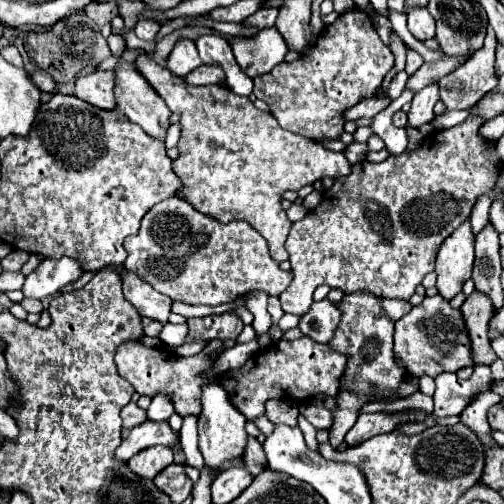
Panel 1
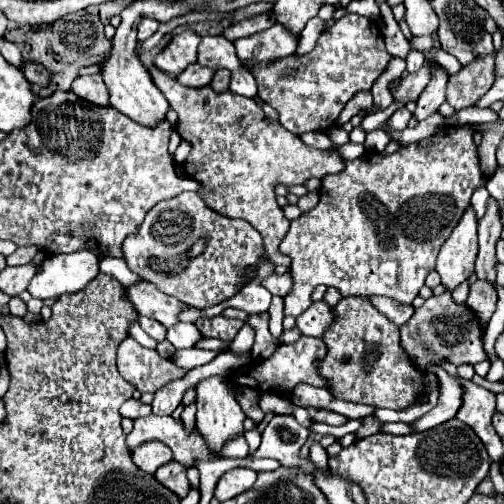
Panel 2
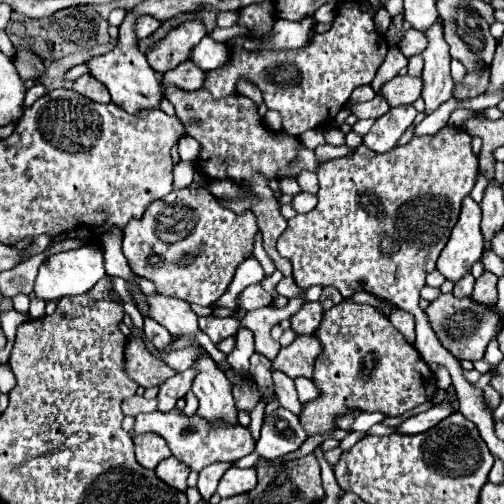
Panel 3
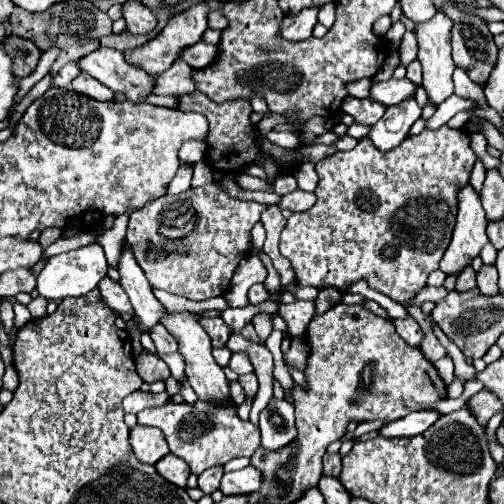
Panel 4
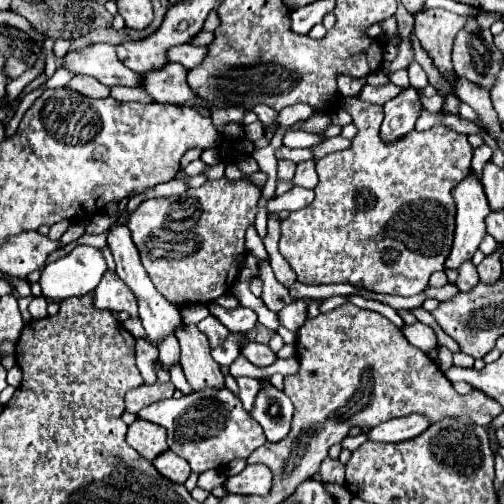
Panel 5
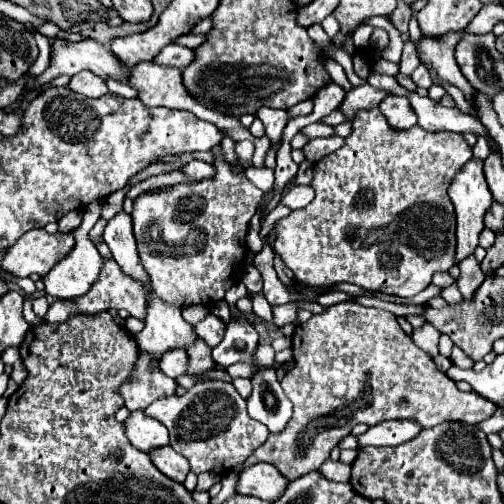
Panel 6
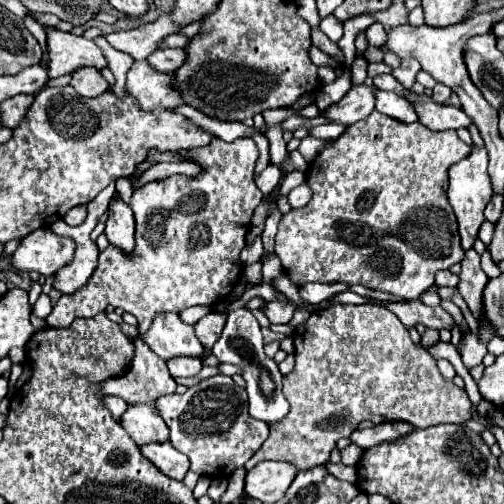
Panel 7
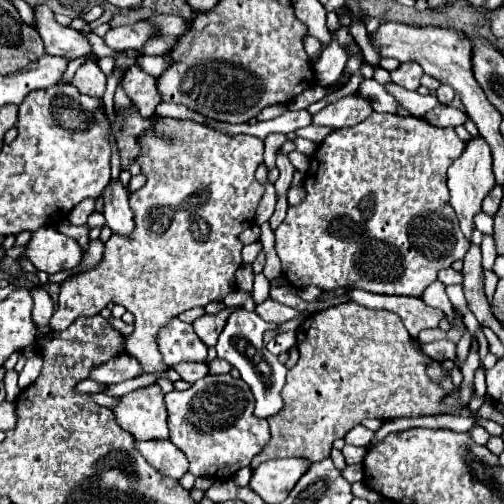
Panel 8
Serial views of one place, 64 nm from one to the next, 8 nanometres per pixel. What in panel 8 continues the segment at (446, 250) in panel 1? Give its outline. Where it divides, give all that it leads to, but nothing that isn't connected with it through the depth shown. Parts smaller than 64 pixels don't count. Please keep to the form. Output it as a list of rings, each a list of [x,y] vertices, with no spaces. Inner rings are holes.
[[[482,136],[470,138],[466,142],[462,156],[448,168],[450,204],[456,210],[456,216],[460,220],[460,228],[468,240],[474,230],[474,214],[480,210],[484,196],[494,188],[494,184],[496,184],[496,180],[494,180],[494,172],[492,172],[492,150],[490,150],[488,142]]]

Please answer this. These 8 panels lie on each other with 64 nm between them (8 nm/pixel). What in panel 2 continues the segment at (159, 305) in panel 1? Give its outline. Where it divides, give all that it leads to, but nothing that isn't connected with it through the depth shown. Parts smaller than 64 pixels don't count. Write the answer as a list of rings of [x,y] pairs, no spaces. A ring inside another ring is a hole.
[[[146,282],[130,286],[128,296],[140,316],[154,318],[166,328],[172,328],[174,324],[178,324],[180,322],[178,316],[184,312],[184,304],[178,298],[162,294],[156,288],[152,288],[152,284],[146,284]]]

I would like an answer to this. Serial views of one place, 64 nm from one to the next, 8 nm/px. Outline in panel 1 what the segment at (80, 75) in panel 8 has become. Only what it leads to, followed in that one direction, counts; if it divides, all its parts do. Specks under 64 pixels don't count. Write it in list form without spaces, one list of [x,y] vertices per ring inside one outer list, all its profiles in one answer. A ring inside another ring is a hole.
[[[90,72],[84,74],[76,80],[76,88],[74,88],[74,96],[78,96],[80,100],[96,106],[96,108],[104,108],[104,110],[112,110],[114,108],[114,100],[112,100],[112,72]]]

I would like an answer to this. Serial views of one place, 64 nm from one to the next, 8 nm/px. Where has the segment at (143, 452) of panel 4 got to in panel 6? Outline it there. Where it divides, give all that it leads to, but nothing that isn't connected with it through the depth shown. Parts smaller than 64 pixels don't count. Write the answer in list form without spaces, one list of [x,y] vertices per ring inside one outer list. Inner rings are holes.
[[[144,410],[130,412],[124,426],[126,426],[128,440],[142,452],[148,452],[158,446],[166,446],[170,442],[168,428],[164,424],[160,424],[160,420],[146,416]]]

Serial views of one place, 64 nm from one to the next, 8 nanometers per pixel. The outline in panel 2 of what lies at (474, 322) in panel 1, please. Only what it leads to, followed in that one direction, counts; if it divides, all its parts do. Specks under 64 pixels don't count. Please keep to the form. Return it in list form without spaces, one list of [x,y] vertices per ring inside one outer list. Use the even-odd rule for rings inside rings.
[[[476,280],[470,286],[470,296],[466,300],[466,304],[476,312],[476,316],[480,316],[480,320],[484,320],[484,324],[490,320],[492,312],[496,310],[496,288],[490,280]]]

